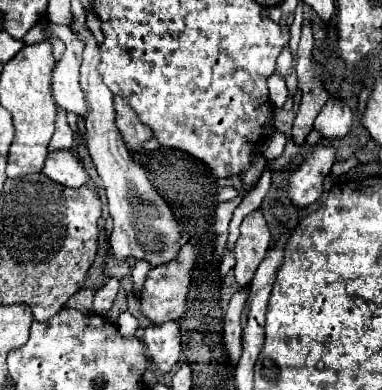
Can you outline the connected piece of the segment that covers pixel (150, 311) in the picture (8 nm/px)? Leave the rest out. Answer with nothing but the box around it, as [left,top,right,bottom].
[141,243,201,322]

